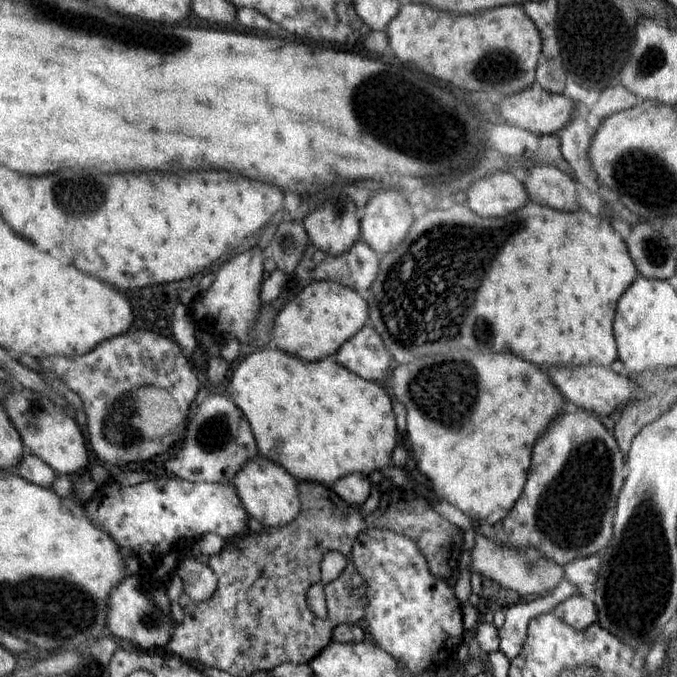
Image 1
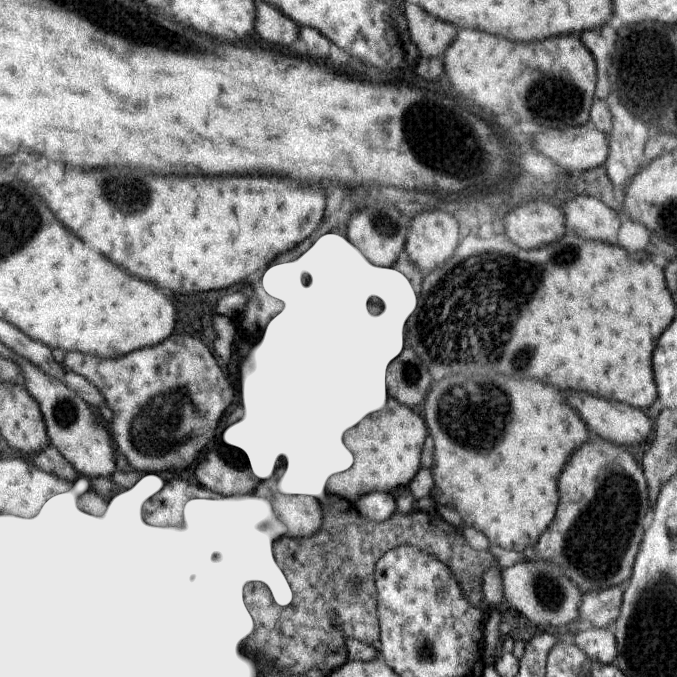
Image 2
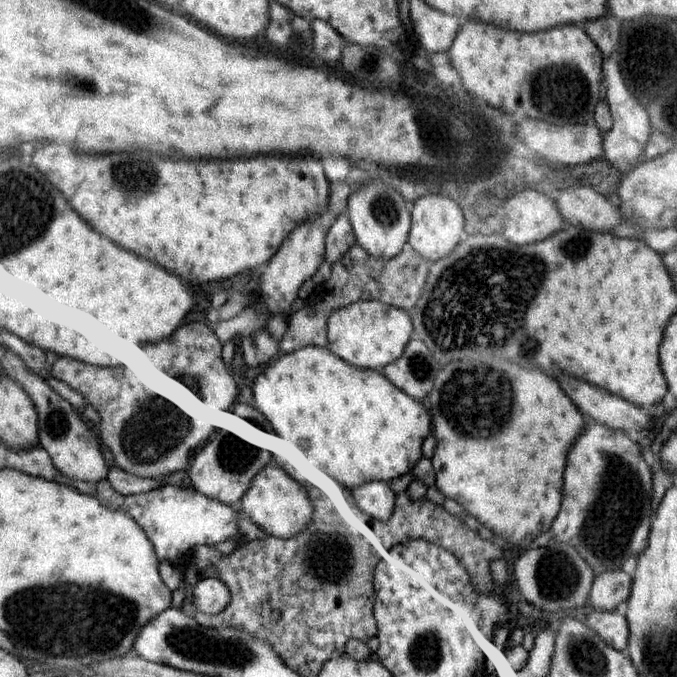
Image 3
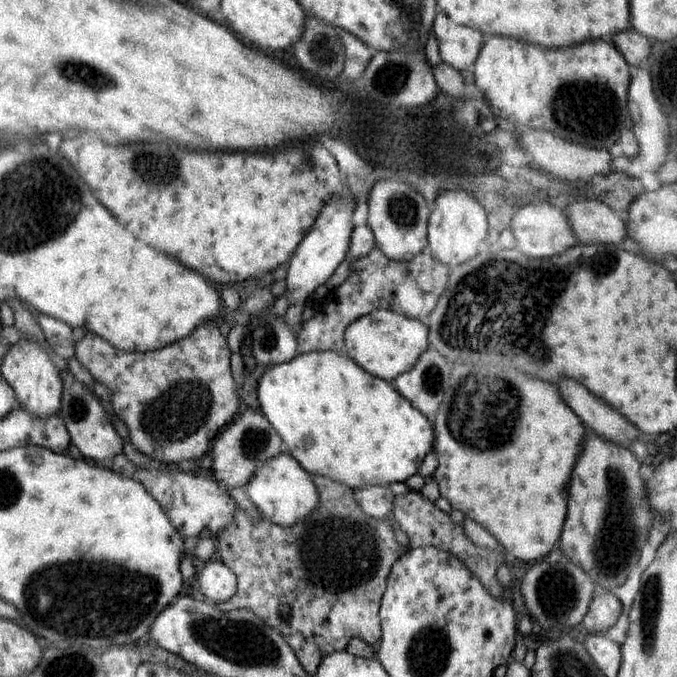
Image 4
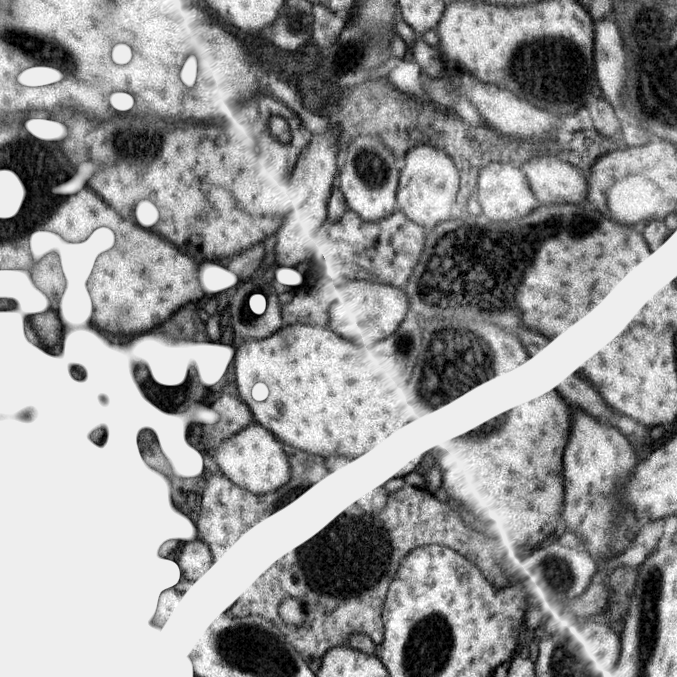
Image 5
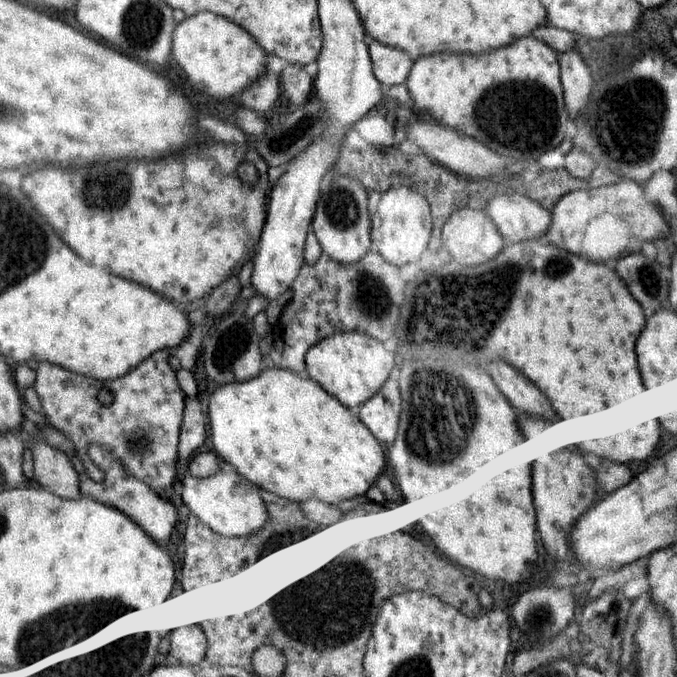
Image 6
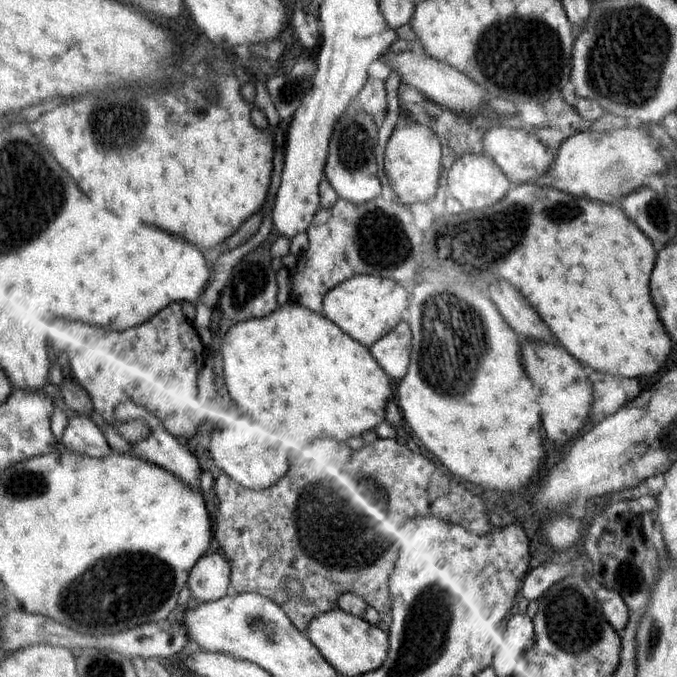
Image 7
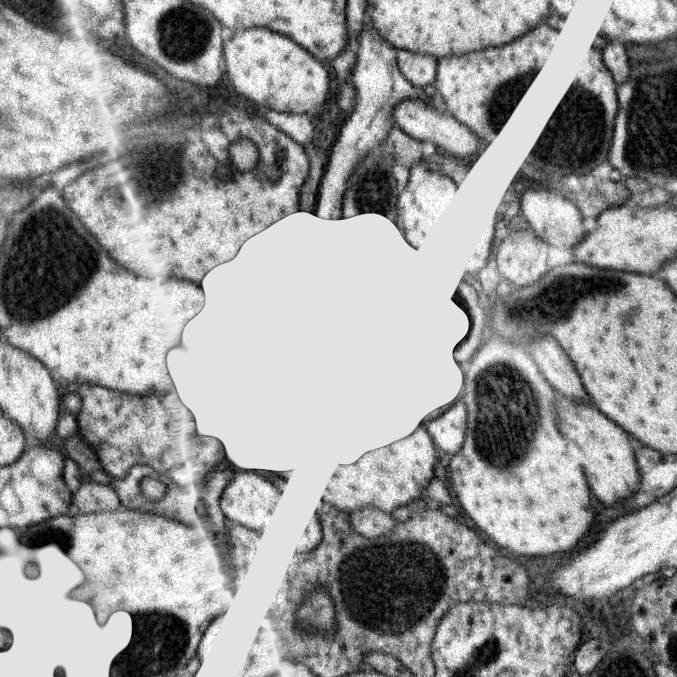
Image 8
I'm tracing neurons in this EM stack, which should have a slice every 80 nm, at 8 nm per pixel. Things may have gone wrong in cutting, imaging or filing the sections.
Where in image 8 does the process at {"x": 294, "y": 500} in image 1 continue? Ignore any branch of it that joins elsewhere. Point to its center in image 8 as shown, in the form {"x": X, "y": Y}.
{"x": 249, "y": 500}

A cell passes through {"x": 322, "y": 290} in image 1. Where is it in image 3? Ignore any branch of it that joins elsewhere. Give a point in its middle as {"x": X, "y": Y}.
{"x": 369, "y": 335}

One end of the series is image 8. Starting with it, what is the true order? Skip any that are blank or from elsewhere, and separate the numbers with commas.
8, 7, 6, 5, 4, 3, 2, 1

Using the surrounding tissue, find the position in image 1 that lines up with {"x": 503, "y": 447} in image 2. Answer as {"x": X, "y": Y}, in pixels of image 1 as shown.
{"x": 472, "y": 417}

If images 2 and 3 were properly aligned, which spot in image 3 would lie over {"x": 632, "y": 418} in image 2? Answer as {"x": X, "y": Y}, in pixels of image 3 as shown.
{"x": 636, "y": 413}

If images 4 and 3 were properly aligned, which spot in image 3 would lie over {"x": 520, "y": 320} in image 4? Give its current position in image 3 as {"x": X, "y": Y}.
{"x": 505, "y": 305}

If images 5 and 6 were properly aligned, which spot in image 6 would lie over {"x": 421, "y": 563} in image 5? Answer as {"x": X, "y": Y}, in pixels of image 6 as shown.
{"x": 398, "y": 608}

